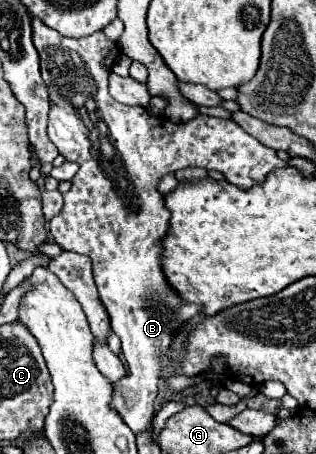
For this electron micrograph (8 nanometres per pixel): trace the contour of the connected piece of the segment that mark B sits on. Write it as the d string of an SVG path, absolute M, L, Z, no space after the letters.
M31 18L33 44L41 60L41 76L49 82L51 112L49 112L49 138L57 146L59 154L67 160L79 164L79 172L71 180L71 190L63 196L63 210L49 222L49 230L55 242L63 250L87 254L93 260L93 278L99 288L99 298L111 316L111 328L121 338L123 354L127 360L127 374L123 380L113 384L111 408L121 416L121 420L137 436L145 432L155 414L153 402L157 398L157 380L161 366L169 364L167 356L171 354L169 346L173 336L185 326L193 316L201 314L197 304L185 304L167 284L161 270L161 238L169 228L169 210L165 208L163 196L157 192L157 182L161 176L199 166L205 170L219 170L227 182L239 188L251 188L255 182L263 182L269 172L285 168L287 162L279 160L275 150L263 146L253 136L243 132L235 122L211 116L195 116L187 124L173 124L159 116L149 116L145 108L125 106L117 100L111 100L107 90L107 78L111 74L113 62L117 60L119 48L103 32L95 32L85 38L65 38L53 28L47 28L41 20Z

